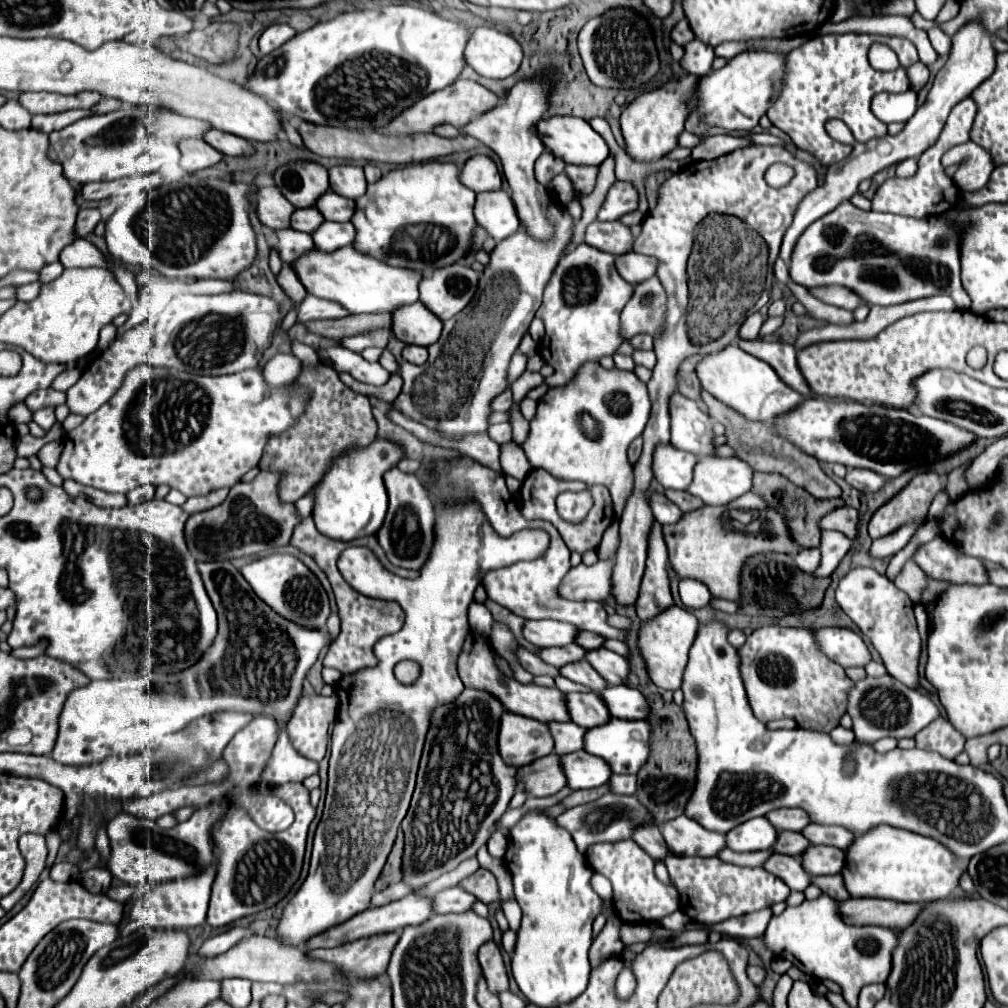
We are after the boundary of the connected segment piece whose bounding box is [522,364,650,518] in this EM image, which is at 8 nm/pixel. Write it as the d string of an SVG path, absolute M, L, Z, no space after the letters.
M584 364L582 372L574 376L574 384L566 384L566 388L548 388L548 392L538 400L536 416L530 420L530 434L522 448L528 462L535 469L544 468L552 476L558 476L558 480L580 480L588 486L606 486L613 501L614 512L620 518L626 505L626 496L630 496L630 488L634 488L634 474L626 458L626 450L632 440L642 434L648 416L648 390L634 372L624 372L618 368L604 370L600 364Z

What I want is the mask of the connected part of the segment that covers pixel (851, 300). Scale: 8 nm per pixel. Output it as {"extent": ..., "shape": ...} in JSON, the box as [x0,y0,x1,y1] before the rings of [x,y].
{"extent":[810,286,862,310],"shape":[[[822,286],[822,288],[810,288],[812,296],[816,296],[818,300],[825,302],[826,304],[832,304],[832,306],[838,306],[838,308],[844,308],[846,310],[856,310],[862,302],[862,298],[848,290],[848,288],[842,288],[842,286]]]}

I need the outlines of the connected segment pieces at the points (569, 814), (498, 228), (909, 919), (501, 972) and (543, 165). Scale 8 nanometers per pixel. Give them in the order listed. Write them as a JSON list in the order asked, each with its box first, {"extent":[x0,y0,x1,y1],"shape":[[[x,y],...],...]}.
[{"extent":[554,794,652,854],"shape":[[[604,794],[602,798],[590,802],[590,804],[582,804],[582,806],[574,806],[568,808],[566,812],[562,812],[560,816],[554,818],[554,822],[560,828],[566,828],[570,832],[570,836],[574,838],[574,844],[578,848],[580,854],[586,854],[586,850],[596,844],[596,842],[618,842],[618,840],[626,840],[632,836],[632,830],[644,822],[652,822],[652,816],[648,814],[648,810],[638,802],[636,796],[620,796],[620,794]]]},{"extent":[474,190,520,242],"shape":[[[504,190],[476,194],[474,216],[476,216],[476,222],[484,226],[496,242],[508,238],[520,228],[512,198]]]},{"extent":[838,898,922,930],"shape":[[[848,898],[838,902],[838,910],[846,924],[896,930],[910,926],[922,910],[922,904],[902,904],[882,898]]]},{"extent":[478,940,508,994],"shape":[[[490,940],[490,942],[482,944],[478,958],[480,958],[480,966],[482,966],[490,992],[494,992],[494,994],[506,992],[508,990],[508,972],[504,968],[504,960],[502,960],[502,954],[500,954],[500,948],[496,946],[496,942]]]},{"extent":[536,150,564,186],"shape":[[[544,150],[544,154],[536,160],[536,180],[542,186],[546,186],[562,170],[564,170],[564,162],[560,158],[556,158],[554,154],[550,154],[548,150]]]}]

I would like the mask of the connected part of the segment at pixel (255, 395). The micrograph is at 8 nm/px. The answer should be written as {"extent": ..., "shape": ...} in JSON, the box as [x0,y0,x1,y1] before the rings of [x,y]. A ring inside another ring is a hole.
{"extent":[56,364,308,496],"shape":[[[140,364],[140,368],[132,368],[124,382],[122,382],[122,388],[104,404],[100,406],[96,412],[92,412],[90,416],[86,416],[86,420],[76,426],[74,430],[66,432],[64,434],[64,450],[62,450],[62,456],[58,460],[58,466],[56,466],[56,472],[64,478],[64,480],[76,480],[84,486],[92,486],[92,488],[98,488],[98,490],[104,490],[104,492],[118,492],[118,494],[128,494],[132,488],[136,486],[142,486],[142,484],[168,484],[170,488],[176,488],[180,490],[184,496],[204,496],[212,490],[218,490],[218,488],[232,488],[248,470],[252,470],[260,456],[262,456],[262,450],[268,442],[268,434],[272,432],[284,432],[286,428],[290,428],[294,424],[294,420],[302,414],[304,410],[304,402],[306,402],[306,396],[308,392],[304,388],[292,388],[292,386],[282,386],[282,388],[268,388],[266,382],[264,382],[264,376],[258,368],[252,368],[252,370],[244,370],[240,374],[230,374],[230,376],[198,376],[198,374],[188,374],[188,372],[182,372],[182,370],[174,370],[174,368],[154,368],[150,364]]]}

